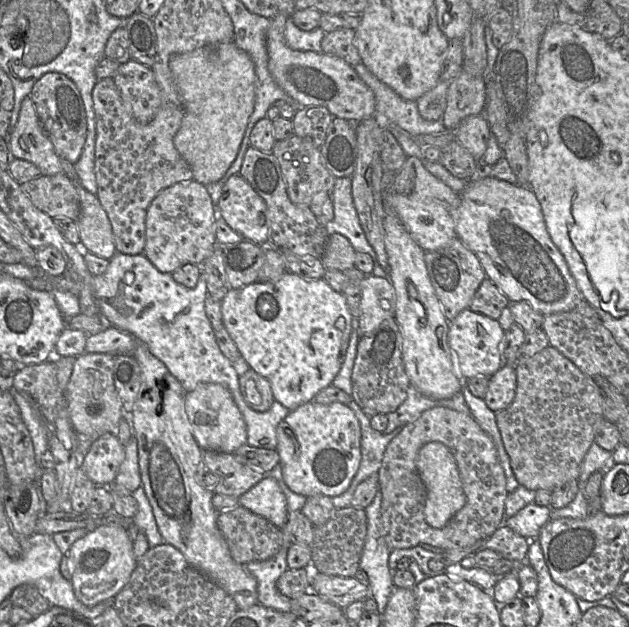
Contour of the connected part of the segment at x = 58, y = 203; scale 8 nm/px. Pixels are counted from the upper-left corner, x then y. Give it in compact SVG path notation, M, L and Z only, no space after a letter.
M63 173L40 175L20 185L33 205L52 219L65 217L77 221L80 215L79 193Z

